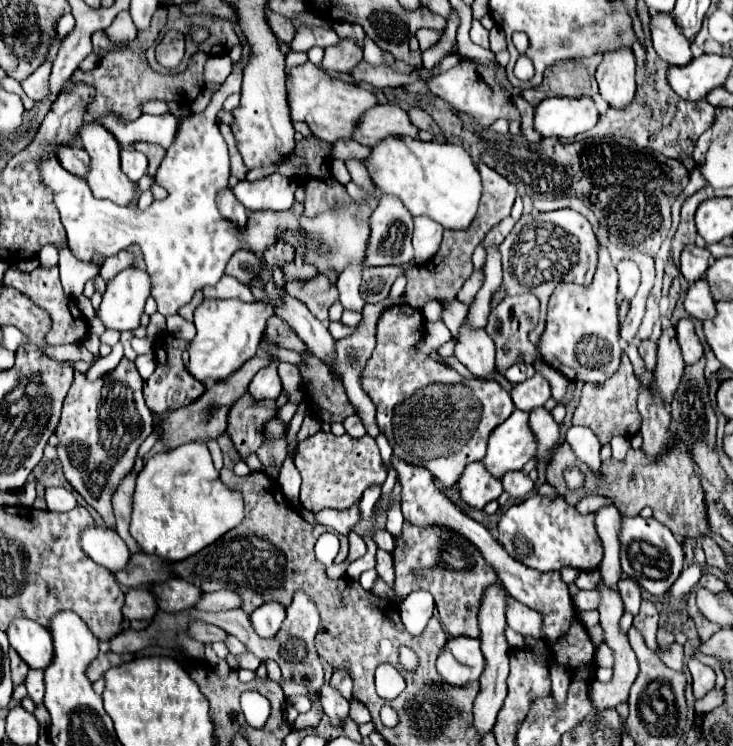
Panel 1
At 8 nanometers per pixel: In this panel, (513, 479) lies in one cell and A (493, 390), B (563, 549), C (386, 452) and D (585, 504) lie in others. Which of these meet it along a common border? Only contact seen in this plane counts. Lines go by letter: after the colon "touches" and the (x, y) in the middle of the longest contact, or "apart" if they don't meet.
A: apart
B: touches (521, 499)
C: apart
D: apart

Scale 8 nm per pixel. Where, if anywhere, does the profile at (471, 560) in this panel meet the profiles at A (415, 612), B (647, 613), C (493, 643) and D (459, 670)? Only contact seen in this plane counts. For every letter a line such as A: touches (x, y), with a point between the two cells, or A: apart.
A: touches (425, 591)
B: apart
C: touches (479, 607)
D: touches (466, 636)

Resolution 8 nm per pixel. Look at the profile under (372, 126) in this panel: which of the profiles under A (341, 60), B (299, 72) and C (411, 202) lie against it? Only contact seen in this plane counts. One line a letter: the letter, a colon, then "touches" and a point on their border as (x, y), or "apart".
A: apart
B: touches (361, 118)
C: touches (396, 136)

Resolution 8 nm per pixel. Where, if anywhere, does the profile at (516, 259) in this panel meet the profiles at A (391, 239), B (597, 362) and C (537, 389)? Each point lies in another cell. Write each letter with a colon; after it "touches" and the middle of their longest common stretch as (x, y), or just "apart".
A: apart
B: touches (567, 282)
C: apart

